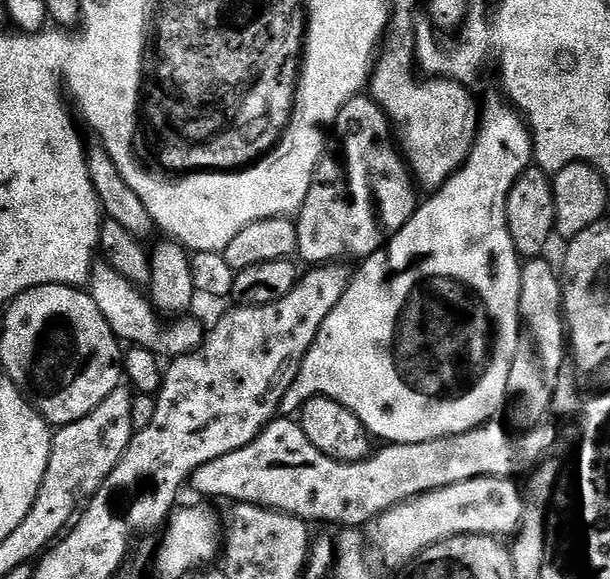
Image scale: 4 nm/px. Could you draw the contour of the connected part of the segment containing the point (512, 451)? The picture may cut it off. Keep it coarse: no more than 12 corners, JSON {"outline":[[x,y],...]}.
{"outline":[[275,418],[188,484],[358,530],[392,506],[553,453],[498,423],[340,462]]}

